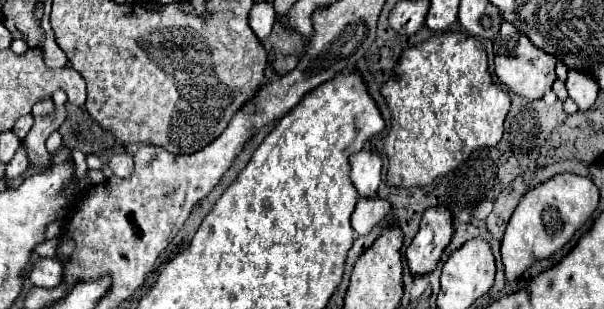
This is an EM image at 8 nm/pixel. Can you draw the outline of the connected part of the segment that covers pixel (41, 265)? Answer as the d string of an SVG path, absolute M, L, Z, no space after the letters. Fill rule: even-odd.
M42 258L30 270L30 282L42 288L56 288L62 280L62 264L54 258Z

